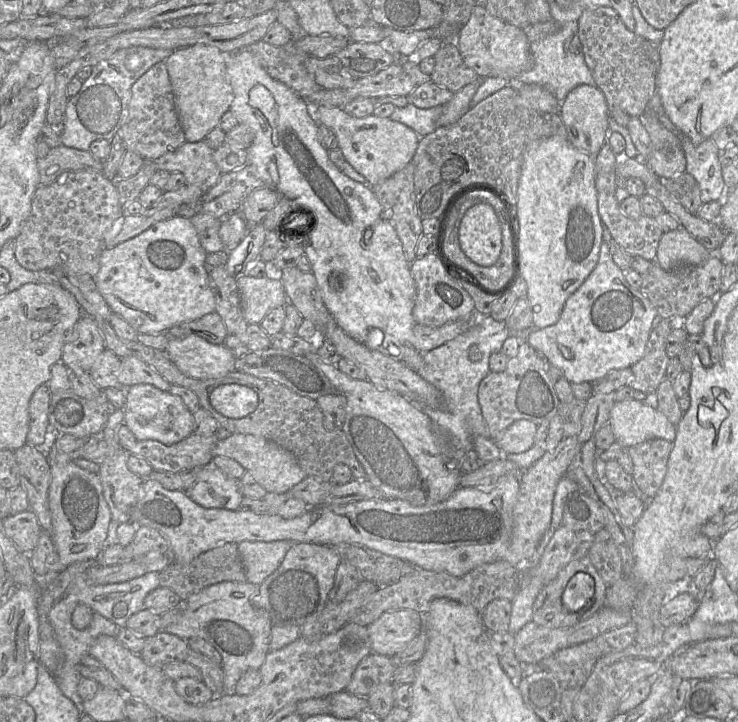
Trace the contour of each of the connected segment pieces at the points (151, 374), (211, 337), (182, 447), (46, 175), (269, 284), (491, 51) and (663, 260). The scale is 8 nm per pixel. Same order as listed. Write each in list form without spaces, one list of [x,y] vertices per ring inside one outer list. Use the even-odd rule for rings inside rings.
[[[134,356],[121,358],[119,382],[124,389],[137,384],[151,384],[168,392],[171,386],[157,371]]]
[[[214,311],[199,319],[177,324],[169,329],[167,334],[174,338],[196,335],[212,344],[223,344],[227,331],[221,316]]]
[[[124,423],[118,430],[118,438],[129,454],[146,459],[154,470],[172,473],[213,464],[213,450],[220,439],[218,432],[209,436],[191,434],[180,442],[166,445],[137,439]]]
[[[63,145],[51,148],[45,158],[37,159],[39,186],[48,186],[55,182],[64,172],[86,170],[101,172],[102,161],[87,151],[68,148]]]
[[[277,274],[263,277],[243,275],[236,283],[248,324],[260,324],[272,309],[288,303],[284,285]]]
[[[480,5],[473,9],[468,22],[452,42],[456,44],[465,65],[480,78],[500,77],[510,81],[533,66],[530,42],[524,30],[497,19]]]
[[[680,224],[680,227],[668,231],[662,235],[656,252],[656,262],[662,269],[669,271],[680,265],[699,265],[709,259],[712,254],[701,245],[692,235]]]

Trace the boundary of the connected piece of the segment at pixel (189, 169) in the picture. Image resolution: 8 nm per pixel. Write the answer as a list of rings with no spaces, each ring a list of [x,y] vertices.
[[[205,140],[185,142],[176,150],[168,152],[157,159],[146,160],[146,162],[151,161],[157,167],[157,170],[166,170],[170,173],[180,172],[186,177],[187,184],[195,185],[207,192],[217,183],[222,175],[214,162],[213,153],[214,150],[208,146]]]

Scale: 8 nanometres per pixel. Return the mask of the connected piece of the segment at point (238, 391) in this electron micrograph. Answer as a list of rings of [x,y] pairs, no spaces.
[[[225,384],[211,392],[210,403],[222,416],[241,419],[255,411],[258,394],[248,386]]]

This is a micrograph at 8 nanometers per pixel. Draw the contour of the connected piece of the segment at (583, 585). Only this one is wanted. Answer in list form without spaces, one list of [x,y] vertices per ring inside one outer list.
[[[583,572],[576,573],[568,582],[562,595],[562,603],[569,612],[586,611],[595,593],[593,578]]]

